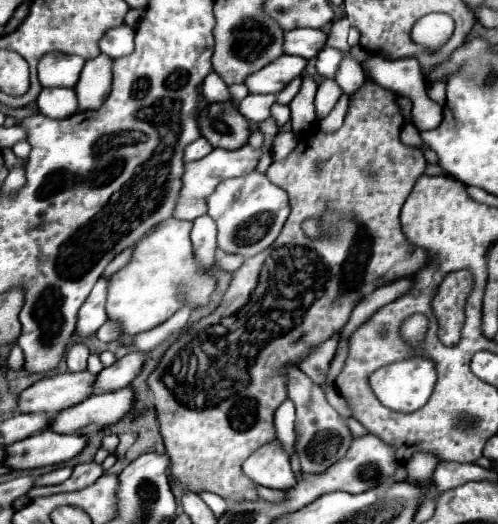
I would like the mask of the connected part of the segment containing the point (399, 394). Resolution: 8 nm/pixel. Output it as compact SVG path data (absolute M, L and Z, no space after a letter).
M414 354L400 362L394 362L392 366L384 366L372 372L372 376L368 378L368 384L372 392L376 394L376 398L386 408L400 410L400 412L414 412L428 402L436 384L436 368L434 368L434 362L426 354Z

